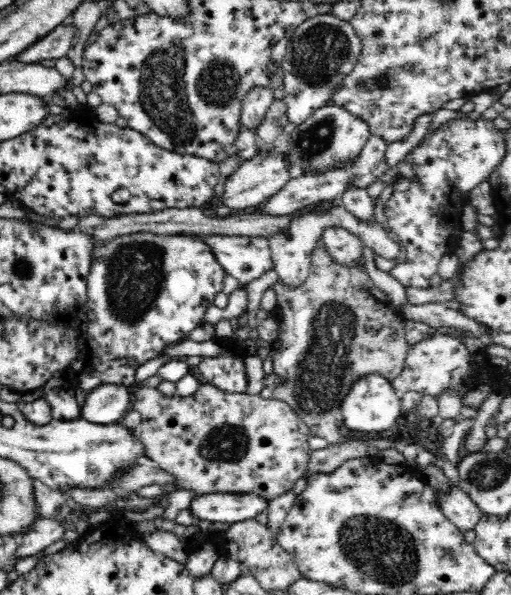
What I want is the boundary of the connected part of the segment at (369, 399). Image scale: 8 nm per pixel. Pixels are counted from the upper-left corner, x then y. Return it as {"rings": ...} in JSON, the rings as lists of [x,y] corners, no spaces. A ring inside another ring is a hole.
{"rings":[[[368,373],[358,377],[351,385],[348,393],[342,399],[342,423],[354,431],[386,431],[390,429],[400,415],[400,396],[393,388],[390,379],[381,373]]]}

